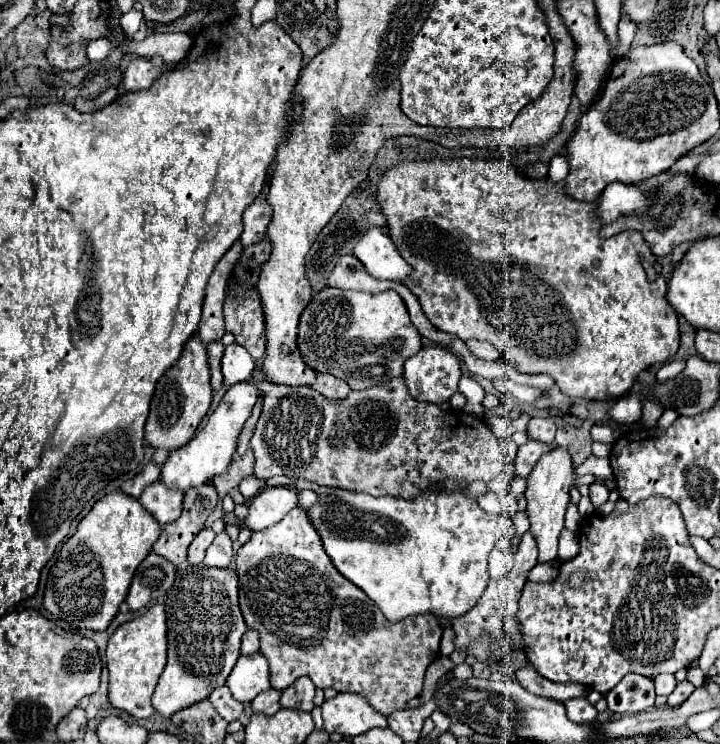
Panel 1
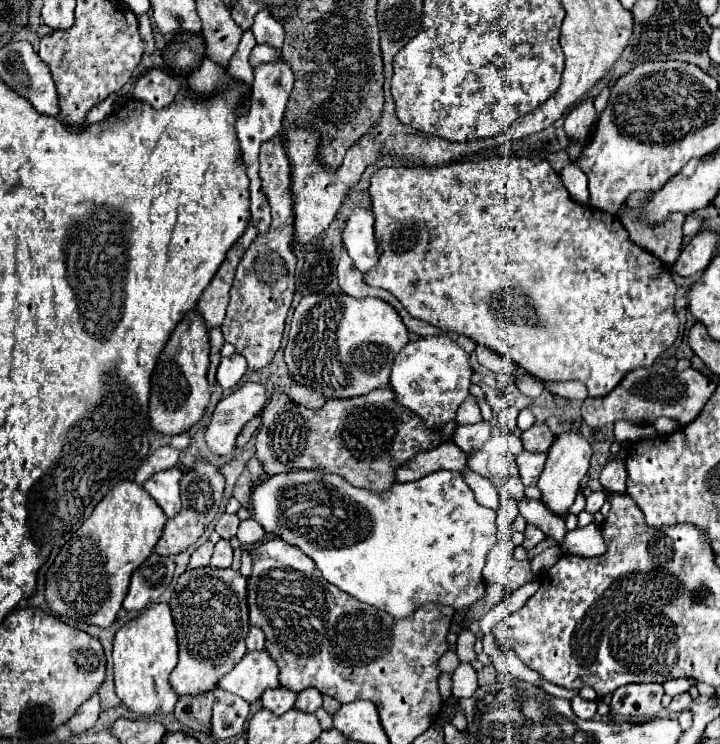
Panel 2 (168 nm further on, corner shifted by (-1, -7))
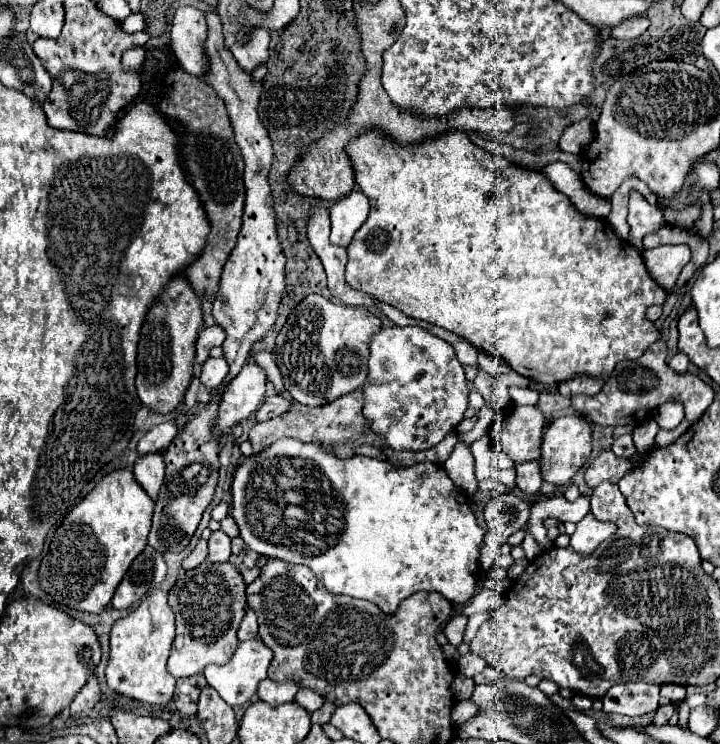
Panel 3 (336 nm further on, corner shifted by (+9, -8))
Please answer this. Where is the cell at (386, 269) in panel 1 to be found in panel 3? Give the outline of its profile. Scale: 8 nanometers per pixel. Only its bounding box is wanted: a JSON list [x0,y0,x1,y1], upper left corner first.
[330,190,370,248]

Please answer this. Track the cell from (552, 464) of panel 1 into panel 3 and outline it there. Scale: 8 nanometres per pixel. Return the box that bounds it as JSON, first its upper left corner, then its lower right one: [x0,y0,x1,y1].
[540,414,592,484]

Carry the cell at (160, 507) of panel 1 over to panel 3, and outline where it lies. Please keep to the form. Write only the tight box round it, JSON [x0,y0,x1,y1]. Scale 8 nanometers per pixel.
[134,454,164,496]

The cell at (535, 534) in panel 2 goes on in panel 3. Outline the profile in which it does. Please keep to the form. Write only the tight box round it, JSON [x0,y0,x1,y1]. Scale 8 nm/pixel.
[526,496,590,538]

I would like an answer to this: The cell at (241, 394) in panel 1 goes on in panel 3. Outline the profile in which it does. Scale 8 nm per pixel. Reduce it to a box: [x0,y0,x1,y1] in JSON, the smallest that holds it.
[214,362,266,434]

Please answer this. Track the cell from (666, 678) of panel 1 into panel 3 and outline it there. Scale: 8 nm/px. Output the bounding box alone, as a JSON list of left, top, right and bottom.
[660,684,686,702]

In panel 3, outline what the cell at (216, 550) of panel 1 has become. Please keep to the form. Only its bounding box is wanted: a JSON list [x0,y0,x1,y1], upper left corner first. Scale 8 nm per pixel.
[206,530,230,564]

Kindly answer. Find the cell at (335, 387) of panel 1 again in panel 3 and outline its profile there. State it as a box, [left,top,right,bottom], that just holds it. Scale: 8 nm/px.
[256,396,290,422]

